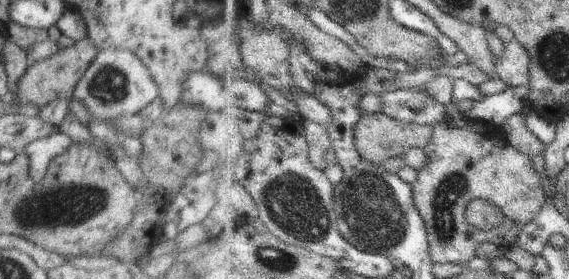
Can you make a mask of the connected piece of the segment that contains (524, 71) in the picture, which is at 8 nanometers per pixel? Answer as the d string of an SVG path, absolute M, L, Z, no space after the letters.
M518 40L505 45L505 51L496 64L501 79L510 87L530 85L532 56Z

